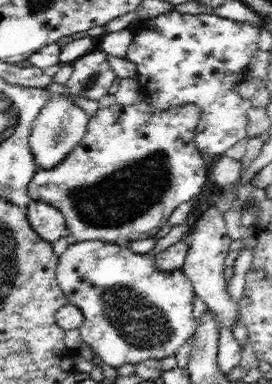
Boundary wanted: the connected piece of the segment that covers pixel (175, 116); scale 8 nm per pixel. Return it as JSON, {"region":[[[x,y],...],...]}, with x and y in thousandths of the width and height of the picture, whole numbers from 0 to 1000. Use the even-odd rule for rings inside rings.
{"region":[[[518,258],[518,263],[496,263],[496,268],[423,266],[397,279],[368,276],[357,284],[357,294],[338,302],[320,346],[290,375],[290,383],[283,383],[276,393],[265,393],[257,406],[199,443],[147,443],[132,448],[129,461],[107,474],[103,505],[114,518],[188,531],[224,549],[235,560],[250,599],[257,602],[254,615],[265,630],[298,633],[335,625],[371,625],[423,633],[423,628],[438,628],[441,620],[452,625],[467,622],[485,633],[563,617],[581,596],[592,596],[592,591],[621,581],[621,565],[636,560],[636,549],[643,549],[665,529],[702,523],[702,518],[724,513],[724,508],[746,497],[754,477],[765,474],[761,464],[772,456],[772,443],[746,430],[743,401],[721,370],[732,323],[735,281],[721,268],[691,268],[680,276],[654,276],[610,286],[570,279],[570,271],[548,258]]]}

